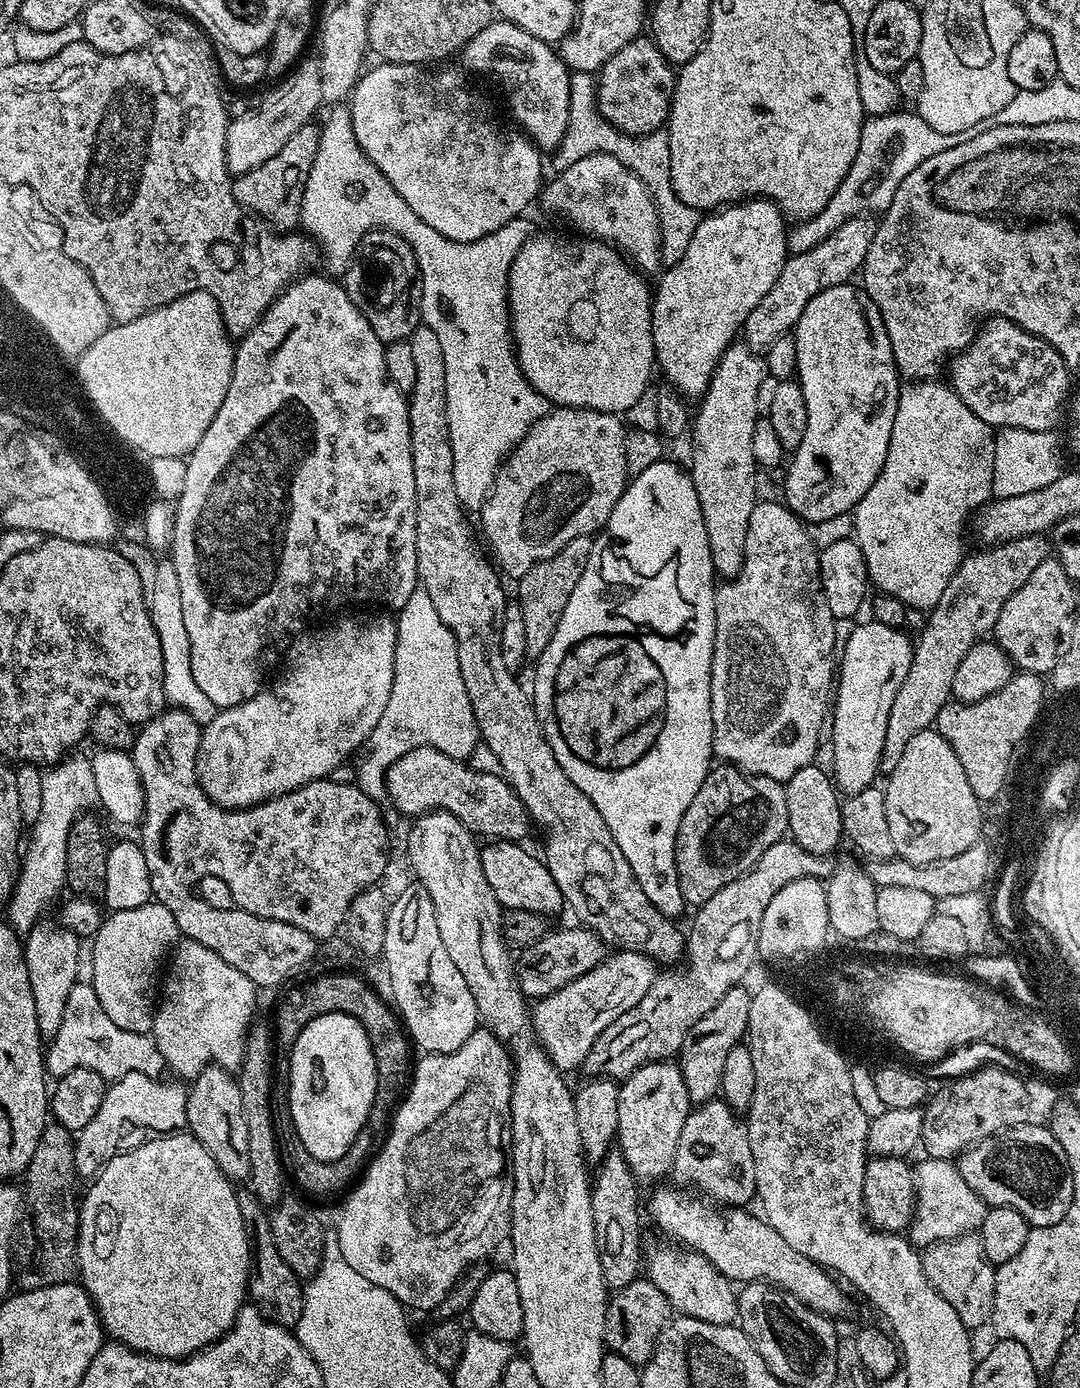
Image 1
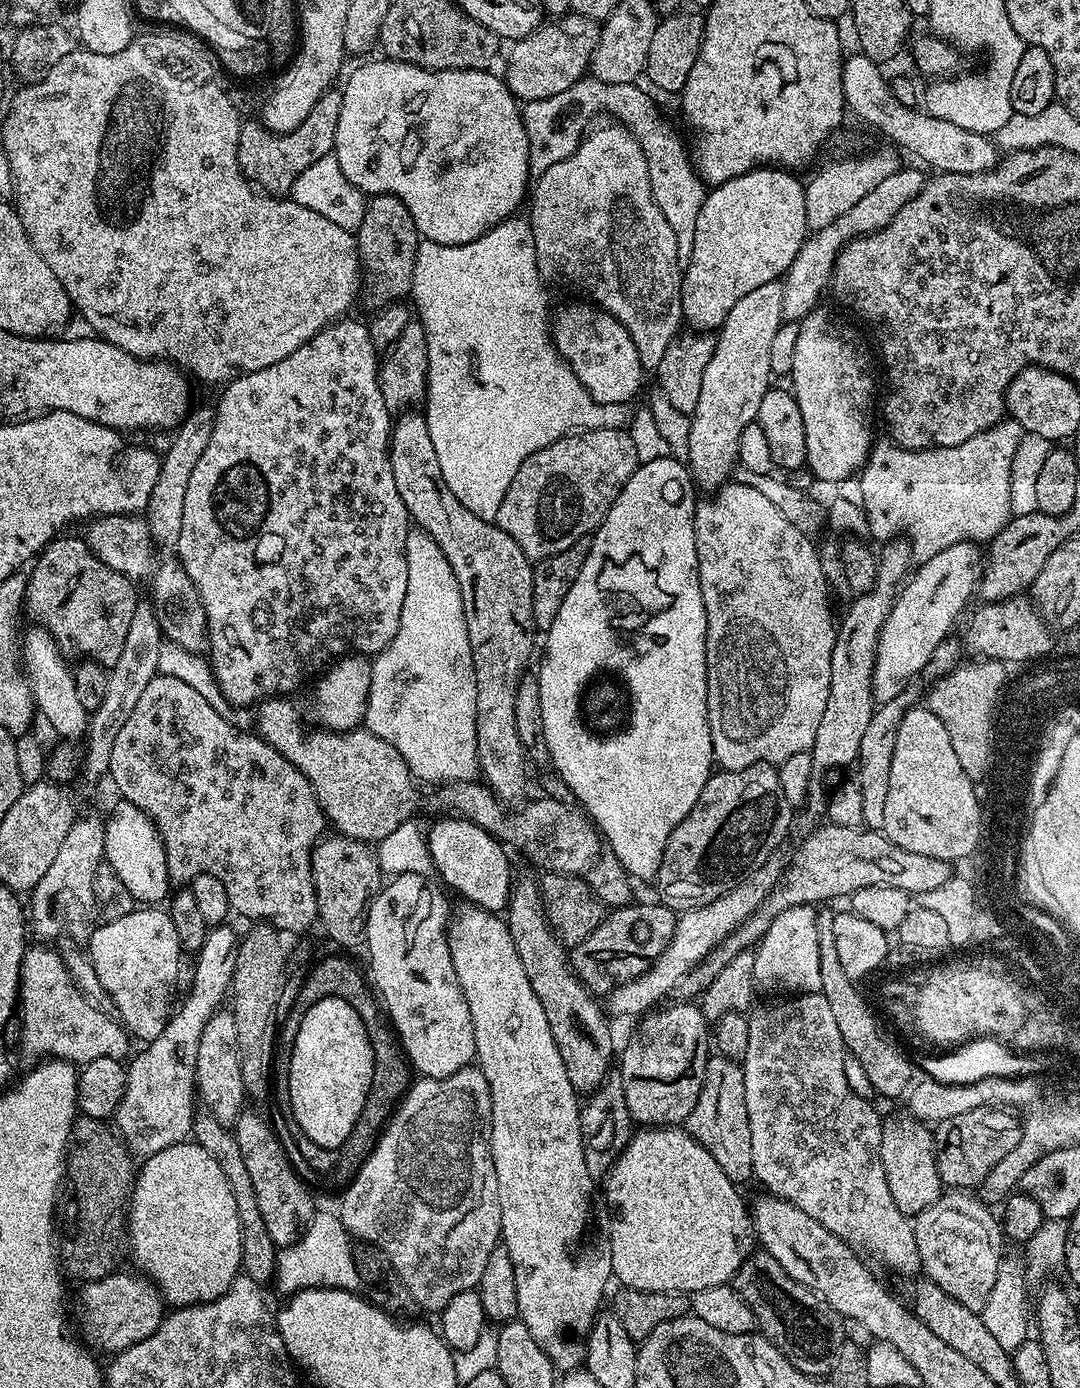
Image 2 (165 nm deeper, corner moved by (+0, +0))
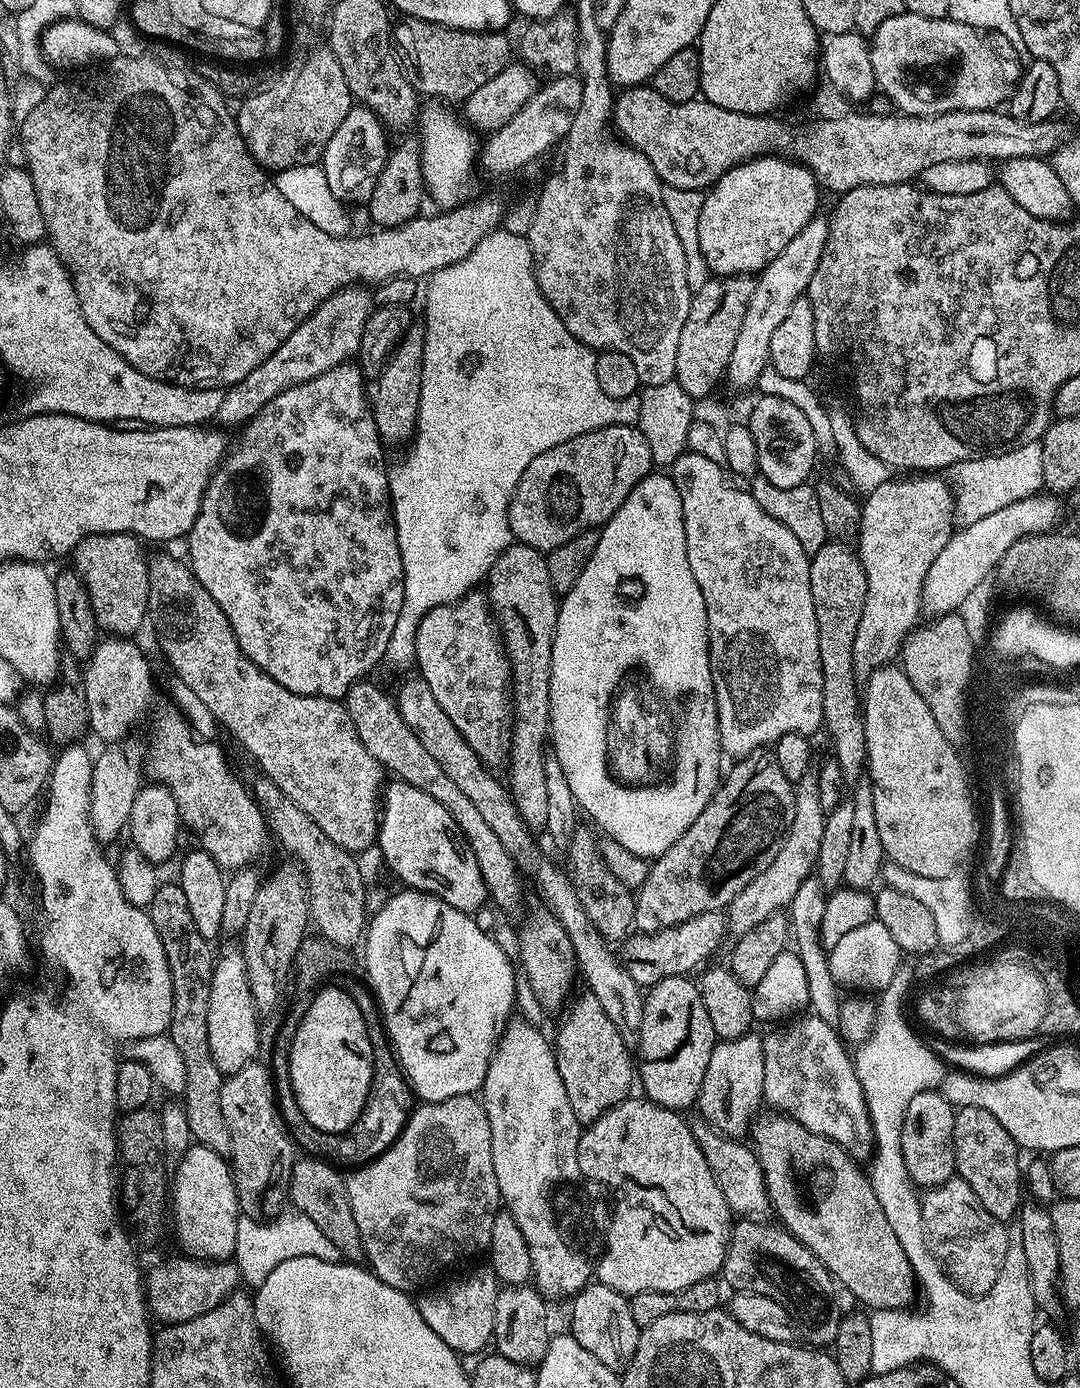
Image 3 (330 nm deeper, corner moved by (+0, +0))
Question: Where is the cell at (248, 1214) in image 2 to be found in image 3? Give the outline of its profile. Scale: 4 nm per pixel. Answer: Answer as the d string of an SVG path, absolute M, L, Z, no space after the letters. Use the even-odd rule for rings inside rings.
M162 882L154 902L146 909L154 930L158 930L158 942L166 950L166 962L170 966L172 987L172 1017L168 1023L167 1036L174 1038L174 1046L182 1050L182 1062L186 1062L186 1090L182 1105L195 1143L227 1157L230 1150L230 1130L222 1115L222 1086L225 1073L218 1070L214 1054L210 1054L210 1034L206 1027L206 1014L210 1010L210 982L214 963L213 945L194 926L186 894L178 882Z

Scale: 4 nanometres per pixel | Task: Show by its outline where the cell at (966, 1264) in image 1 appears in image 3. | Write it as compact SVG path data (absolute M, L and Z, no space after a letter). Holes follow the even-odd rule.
M959 1178L927 1189L920 1205L928 1246L940 1259L944 1271L963 1292L971 1296L986 1294L990 1286L998 1282L998 1274L1002 1274L1002 1262L1006 1262L1008 1228L1005 1221L994 1218L994 1214L982 1206L978 1194L974 1194L974 1190L970 1190L970 1186L966 1186L966 1182Z

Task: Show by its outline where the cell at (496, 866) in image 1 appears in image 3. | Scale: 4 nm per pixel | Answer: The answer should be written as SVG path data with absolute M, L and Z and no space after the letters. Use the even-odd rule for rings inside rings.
M402 779L391 782L382 792L378 833L378 849L385 866L404 883L401 885L405 889L442 898L454 910L479 912L489 899L486 882L482 882L482 870L478 870L466 838L450 818L450 810Z

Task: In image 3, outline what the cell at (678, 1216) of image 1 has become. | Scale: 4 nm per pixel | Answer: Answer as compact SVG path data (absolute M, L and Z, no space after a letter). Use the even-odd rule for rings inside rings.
M629 1098L622 1101L618 1106L614 1106L602 1118L587 1125L581 1131L578 1142L578 1166L582 1174L587 1176L589 1181L600 1184L608 1184L612 1191L612 1200L616 1205L610 1208L610 1219L606 1224L606 1235L602 1240L602 1251L594 1265L594 1276L597 1281L614 1290L623 1292L625 1296L631 1297L639 1292L681 1292L686 1290L686 1286L694 1286L694 1282L715 1277L723 1269L726 1250L728 1249L728 1239L732 1233L734 1214L728 1208L726 1198L722 1198L722 1190L718 1190L718 1182L714 1182L714 1174L710 1174L710 1166L706 1166L706 1158L698 1146L696 1136L693 1134L689 1121L684 1121L679 1111L663 1108L647 1098Z

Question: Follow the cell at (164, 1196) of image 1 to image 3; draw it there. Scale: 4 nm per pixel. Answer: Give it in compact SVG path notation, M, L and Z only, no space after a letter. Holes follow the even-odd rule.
M193 1143L185 1152L170 1180L170 1216L176 1219L176 1236L189 1257L197 1260L227 1260L234 1253L234 1238L238 1234L240 1197L232 1179L229 1161L206 1146Z

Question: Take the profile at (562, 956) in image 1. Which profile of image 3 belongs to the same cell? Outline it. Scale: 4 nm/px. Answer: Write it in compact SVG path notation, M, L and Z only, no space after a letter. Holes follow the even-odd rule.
M723 911L698 914L686 922L663 928L660 932L629 935L622 944L622 963L630 978L634 978L634 982L641 986L651 986L671 976L688 976L711 961L708 959L719 950L727 932L728 921Z

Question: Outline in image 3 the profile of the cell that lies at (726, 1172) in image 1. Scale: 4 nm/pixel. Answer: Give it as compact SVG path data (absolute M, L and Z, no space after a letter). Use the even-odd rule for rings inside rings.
M747 1034L733 1040L720 1040L710 1054L706 1078L702 1078L698 1109L705 1117L701 1117L724 1136L747 1137L761 1111L759 1108L764 1104L765 1076L764 1041L759 1035Z

